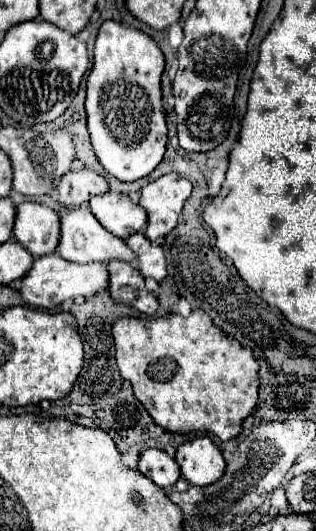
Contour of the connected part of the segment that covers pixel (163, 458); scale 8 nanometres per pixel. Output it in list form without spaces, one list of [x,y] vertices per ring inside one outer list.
[[[146,449],[140,455],[138,471],[146,475],[150,481],[154,481],[158,487],[168,489],[180,479],[178,463],[162,449]]]

